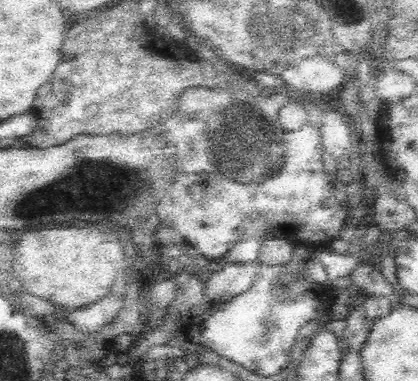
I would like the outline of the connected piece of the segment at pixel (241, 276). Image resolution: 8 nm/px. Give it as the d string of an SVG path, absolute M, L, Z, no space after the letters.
M256 261L251 263L224 263L224 268L220 271L202 273L204 295L208 297L208 305L230 300L246 292L250 286L252 286L252 282L254 282L258 270L260 270L260 263Z

